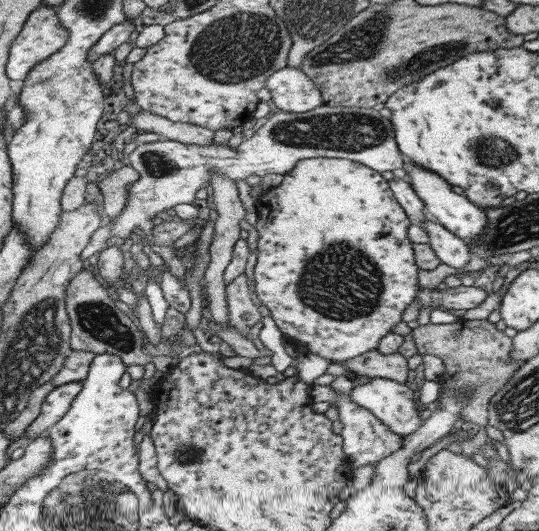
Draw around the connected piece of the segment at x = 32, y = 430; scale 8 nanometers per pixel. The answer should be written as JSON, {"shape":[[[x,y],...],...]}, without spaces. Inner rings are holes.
{"shape":[[[71,381],[60,384],[59,387],[53,388],[47,396],[43,397],[39,414],[35,420],[25,428],[23,437],[34,439],[47,433],[47,429],[55,424],[71,404],[71,401],[82,388],[82,381]]]}

